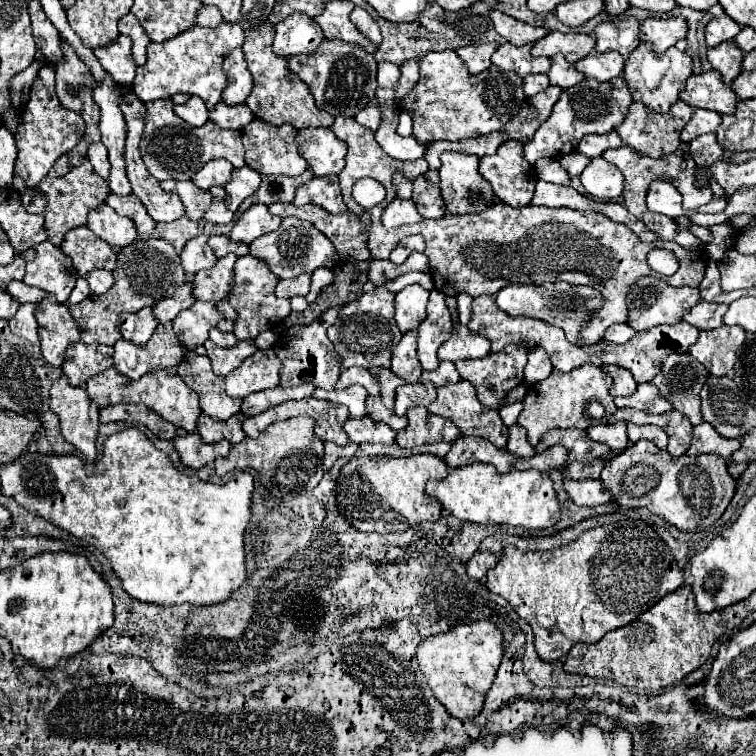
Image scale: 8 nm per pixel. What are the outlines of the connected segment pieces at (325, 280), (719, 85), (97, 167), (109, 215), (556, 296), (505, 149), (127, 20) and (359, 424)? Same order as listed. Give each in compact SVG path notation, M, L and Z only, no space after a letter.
M328 269L314 271L314 273L312 273L312 289L310 289L310 293L306 295L306 300L308 302L314 301L314 299L316 299L316 295L319 295L322 288L328 285L328 283L332 283L333 280L334 273L332 273L332 271L328 271Z
M708 71L700 75L692 75L686 81L686 87L680 95L682 101L686 101L690 107L702 107L710 111L718 111L720 115L730 115L736 111L738 97L726 85L718 71Z
M94 143L90 149L88 149L88 157L90 157L90 163L94 167L94 171L108 179L108 173L110 173L110 163L108 163L108 151L102 143Z
M102 203L100 207L92 209L88 215L88 227L100 239L104 239L110 247L122 249L136 241L138 231L132 219L118 215L110 205Z
M512 283L502 287L496 293L496 305L506 311L508 315L524 315L534 317L540 321L546 321L550 325L556 325L564 329L566 339L570 343L578 343L578 335L582 327L592 319L592 313L596 313L602 307L602 293L594 287L586 285L572 285L572 283Z
M510 139L508 143L502 143L496 151L496 155L482 157L480 159L480 173L486 181L490 181L494 195L512 207L526 207L530 205L530 199L534 195L534 185L536 185L536 173L534 169L524 161L522 157L522 143Z
M128 13L120 19L118 23L118 29L120 34L128 35L132 39L132 55L134 55L134 61L138 67L142 67L146 63L146 45L150 43L150 37L146 35L146 31L140 27L140 21L136 19L136 15Z
M370 417L348 419L344 423L344 431L348 433L352 443L382 443L392 445L396 441L396 431L386 427L386 423L378 423Z

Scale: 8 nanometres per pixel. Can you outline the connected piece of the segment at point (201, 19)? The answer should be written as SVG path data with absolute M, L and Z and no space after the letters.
M202 7L202 11L198 11L196 25L216 27L218 23L222 23L222 13L220 13L216 7Z

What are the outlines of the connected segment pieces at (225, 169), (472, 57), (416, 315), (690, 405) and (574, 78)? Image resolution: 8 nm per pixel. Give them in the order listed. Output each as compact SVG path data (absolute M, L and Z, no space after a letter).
M214 159L210 163L206 163L194 177L194 185L200 189L210 189L214 185L226 185L230 181L230 173L232 173L232 165L224 159Z
M488 43L488 45L468 45L468 47L460 47L456 49L458 57L466 63L468 71L472 75L478 75L480 71L488 69L492 63L490 63L490 57L492 53L496 51L496 43Z
M418 283L408 285L400 293L396 293L394 319L402 333L406 333L412 327L418 327L418 323L426 317L426 303L428 303L428 291Z
M688 353L670 355L652 383L660 389L664 399L670 399L672 407L684 413L692 425L702 423L700 415L700 389L708 379L706 367Z
M564 55L552 57L552 67L548 71L548 77L550 77L550 85L558 85L562 89L568 89L568 87L584 81L584 75L580 71L576 71L576 67L572 63L568 63L564 59Z

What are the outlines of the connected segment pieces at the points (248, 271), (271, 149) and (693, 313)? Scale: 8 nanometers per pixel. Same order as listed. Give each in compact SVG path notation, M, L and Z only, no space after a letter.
M244 255L238 257L234 265L234 289L228 303L238 311L238 319L234 321L234 335L238 339L256 339L260 333L274 329L278 323L282 323L290 313L290 299L278 299L274 295L274 287L278 283L278 277L270 271L268 263Z
M254 119L246 129L242 129L242 141L246 149L246 165L252 167L254 171L262 175L300 175L308 163L298 155L298 145L296 145L296 129L290 123L284 123L280 127L268 125L264 121Z
M700 301L700 303L696 303L684 315L684 321L692 323L700 331L702 329L716 329L716 327L722 325L722 317L726 313L726 307L728 305L724 305L724 303L706 303L706 301Z

